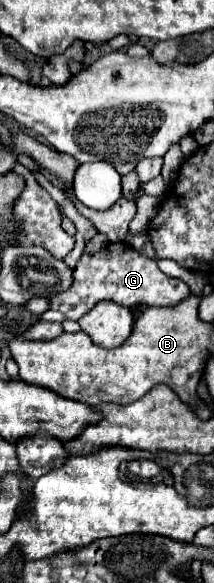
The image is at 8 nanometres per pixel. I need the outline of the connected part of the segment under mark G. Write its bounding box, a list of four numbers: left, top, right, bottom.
[51,242,189,320]

